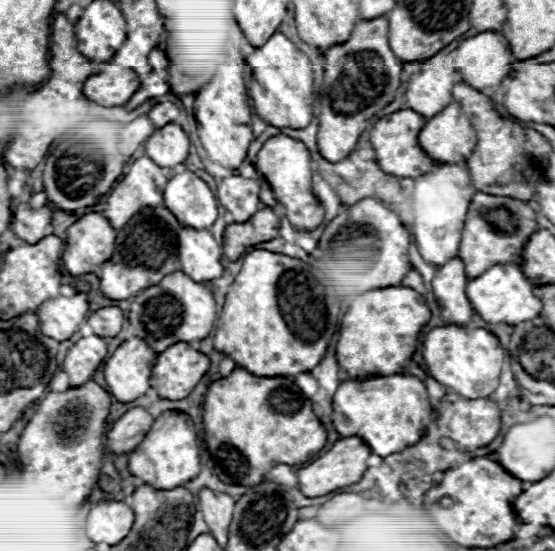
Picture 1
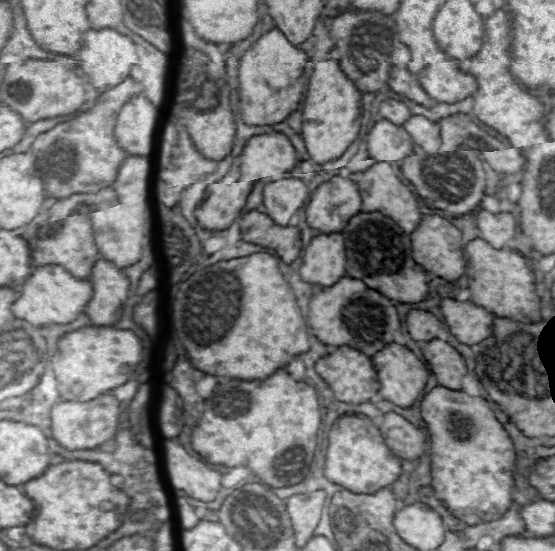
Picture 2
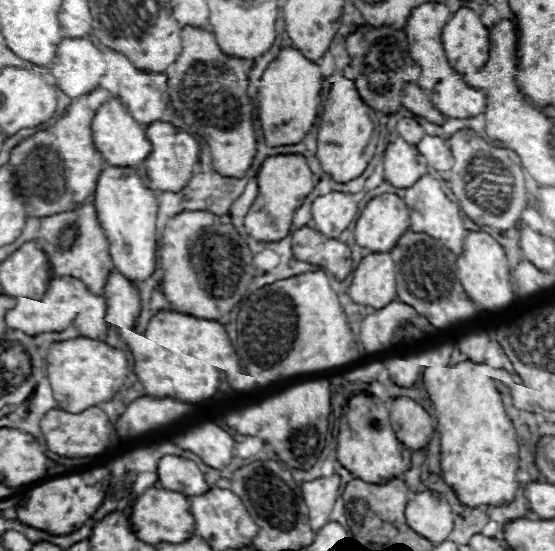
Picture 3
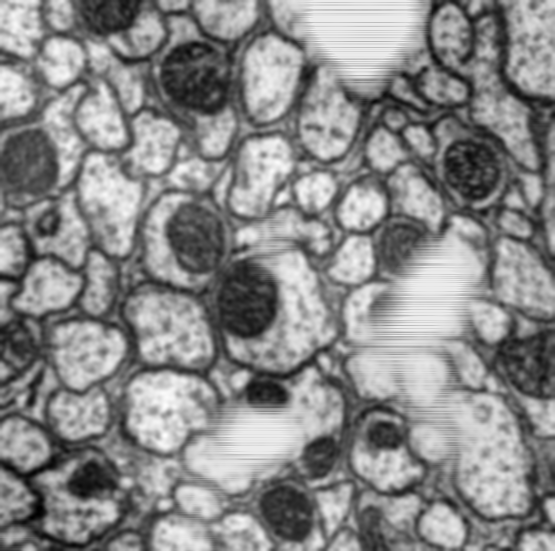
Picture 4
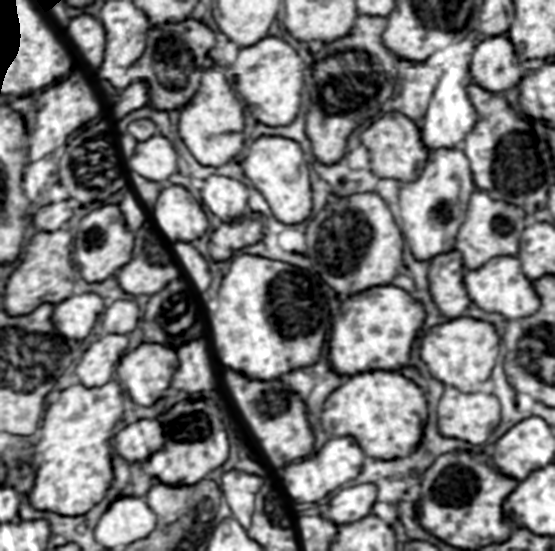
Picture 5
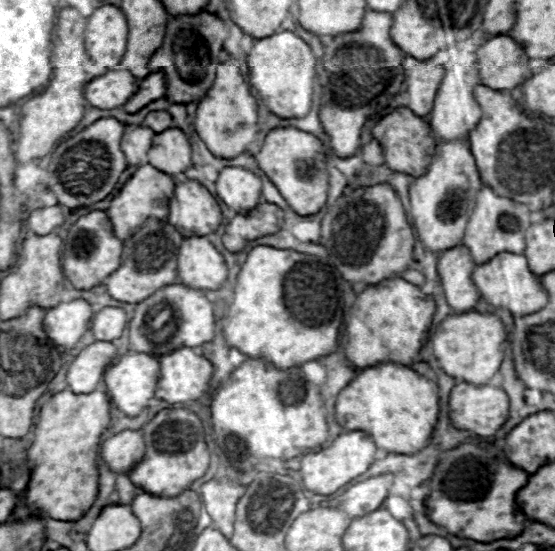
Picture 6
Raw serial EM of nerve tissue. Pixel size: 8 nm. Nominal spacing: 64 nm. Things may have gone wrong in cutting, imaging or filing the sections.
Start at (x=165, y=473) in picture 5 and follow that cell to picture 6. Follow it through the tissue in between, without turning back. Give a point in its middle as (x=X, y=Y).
(x=177, y=456)

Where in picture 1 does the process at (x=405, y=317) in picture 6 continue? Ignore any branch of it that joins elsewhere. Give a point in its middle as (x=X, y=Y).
(x=378, y=337)

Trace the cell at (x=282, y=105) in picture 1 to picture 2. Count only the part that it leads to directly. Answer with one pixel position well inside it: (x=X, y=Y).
(x=270, y=84)

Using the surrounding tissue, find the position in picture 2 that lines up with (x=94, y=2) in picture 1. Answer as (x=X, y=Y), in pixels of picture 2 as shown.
(x=466, y=0)

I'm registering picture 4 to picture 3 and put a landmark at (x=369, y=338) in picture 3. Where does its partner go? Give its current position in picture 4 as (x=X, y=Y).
(x=349, y=314)

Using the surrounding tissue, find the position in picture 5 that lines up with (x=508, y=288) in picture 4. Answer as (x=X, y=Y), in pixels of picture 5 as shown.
(x=56, y=283)

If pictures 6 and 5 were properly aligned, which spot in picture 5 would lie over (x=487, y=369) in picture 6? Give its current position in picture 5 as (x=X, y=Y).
(x=479, y=373)

